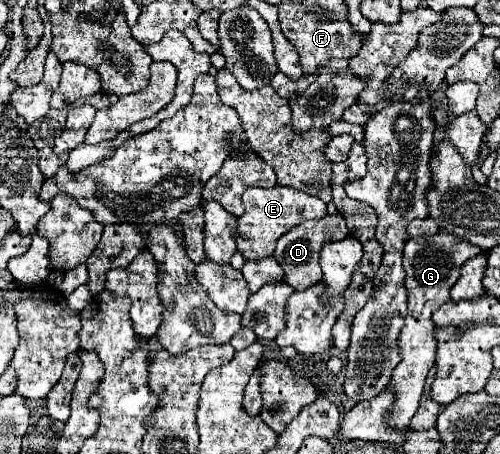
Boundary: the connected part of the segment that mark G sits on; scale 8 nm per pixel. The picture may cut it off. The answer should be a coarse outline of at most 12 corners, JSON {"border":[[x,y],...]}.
{"border":[[449,233],[405,243],[409,311],[389,429],[409,429],[435,361],[431,315],[479,253]]}

